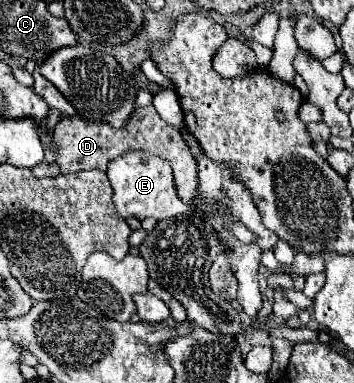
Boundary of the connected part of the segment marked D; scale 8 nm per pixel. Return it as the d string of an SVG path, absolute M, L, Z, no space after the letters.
M154 106L136 108L124 130L112 130L112 126L108 126L108 124L88 124L80 116L70 116L56 124L54 138L56 138L56 146L58 146L56 164L60 166L62 174L78 172L78 170L92 170L92 168L106 170L106 164L112 158L126 154L128 150L142 150L142 152L150 152L150 154L164 158L172 166L172 174L174 174L174 180L178 186L178 196L184 204L192 206L194 200L198 198L198 170L196 170L196 162L190 154L190 148L184 142L180 130L162 122L162 118Z

